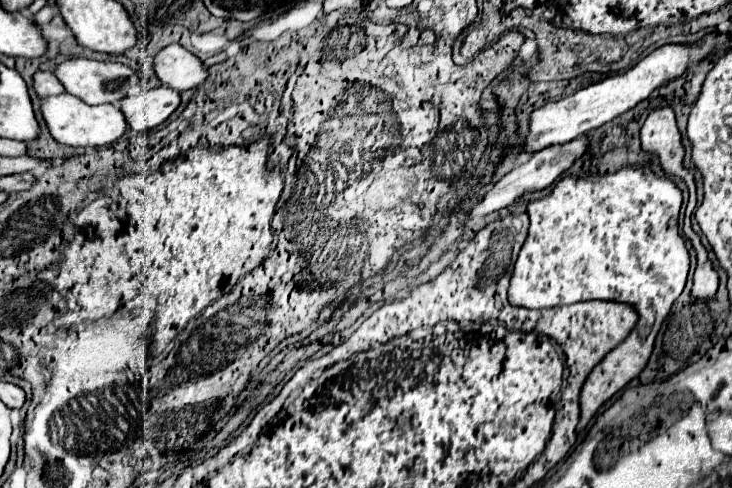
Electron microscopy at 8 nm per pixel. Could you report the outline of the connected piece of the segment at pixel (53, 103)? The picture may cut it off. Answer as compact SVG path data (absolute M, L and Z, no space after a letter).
M70 93L48 97L42 103L42 115L44 115L44 121L50 127L52 137L58 143L64 143L64 145L70 145L70 147L110 145L112 141L120 139L128 131L126 115L116 105L88 105L88 103L84 103L82 99L78 99Z

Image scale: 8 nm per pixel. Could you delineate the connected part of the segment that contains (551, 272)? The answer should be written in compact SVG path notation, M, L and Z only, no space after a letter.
M622 167L614 175L590 179L562 177L548 197L528 203L530 229L510 281L510 301L518 307L534 309L548 305L572 305L588 299L610 299L632 303L640 315L640 321L628 335L628 339L612 349L588 375L580 393L582 417L578 423L578 431L582 431L590 423L596 411L614 393L624 389L634 377L638 377L646 369L650 353L654 349L654 339L666 315L670 313L670 307L682 293L688 277L690 257L678 233L682 193L670 179L656 177L650 169L648 173L644 173L642 169L648 167Z

